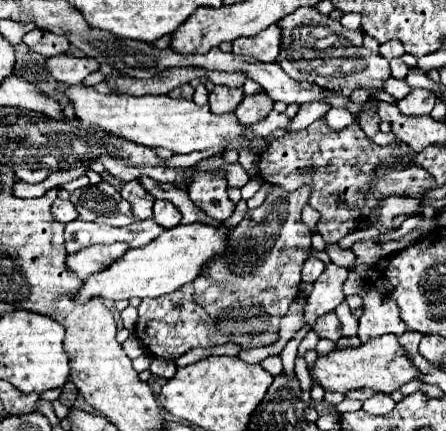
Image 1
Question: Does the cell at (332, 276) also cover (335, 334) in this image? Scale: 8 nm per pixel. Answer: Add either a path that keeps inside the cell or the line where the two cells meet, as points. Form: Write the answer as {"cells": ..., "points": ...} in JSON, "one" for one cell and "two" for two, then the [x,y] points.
{"cells":"two","points":[[313,329],[313,327],[316,325],[318,318],[321,318],[324,314],[328,314],[328,312],[336,311]]}

